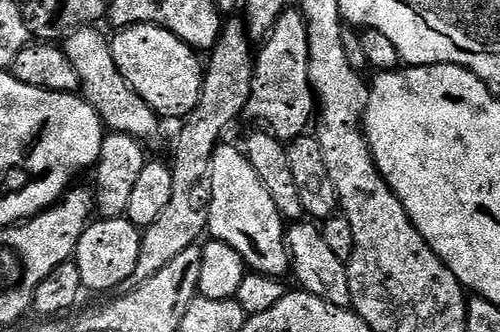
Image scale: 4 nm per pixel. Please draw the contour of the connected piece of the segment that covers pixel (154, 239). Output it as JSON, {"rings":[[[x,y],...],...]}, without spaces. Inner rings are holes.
{"rings":[[[226,20],[221,34],[207,57],[203,69],[199,103],[180,122],[181,130],[173,141],[173,161],[171,160],[171,199],[167,208],[156,218],[155,223],[144,226],[139,247],[139,261],[135,263],[128,284],[136,287],[147,283],[151,275],[159,275],[167,263],[171,263],[187,247],[198,244],[206,236],[211,211],[211,191],[209,175],[213,153],[222,140],[221,133],[229,129],[229,124],[249,107],[249,96],[253,86],[253,62],[255,49],[251,44],[244,20]]]}

